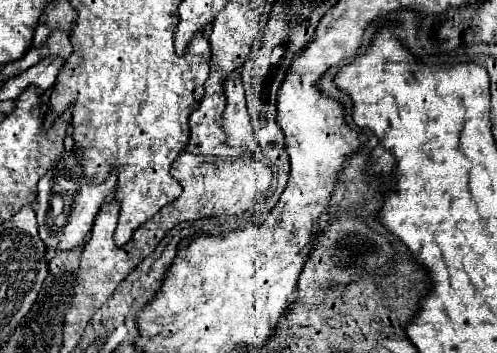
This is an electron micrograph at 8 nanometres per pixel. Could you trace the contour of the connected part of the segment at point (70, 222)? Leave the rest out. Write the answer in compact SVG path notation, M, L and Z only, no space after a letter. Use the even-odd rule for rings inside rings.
M63 152L61 162L45 174L39 182L39 196L35 202L35 214L39 222L39 238L45 242L47 250L73 250L83 244L85 236L93 228L93 220L101 210L101 204L117 186L117 174L111 172L101 186L89 186L81 174L75 152Z

